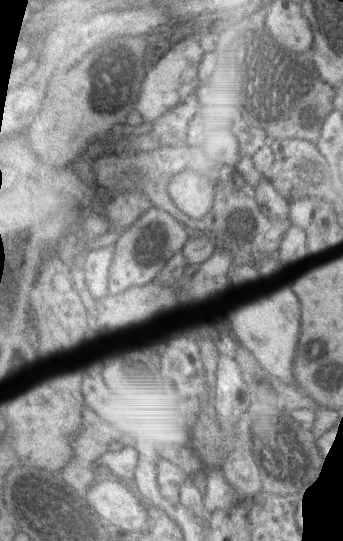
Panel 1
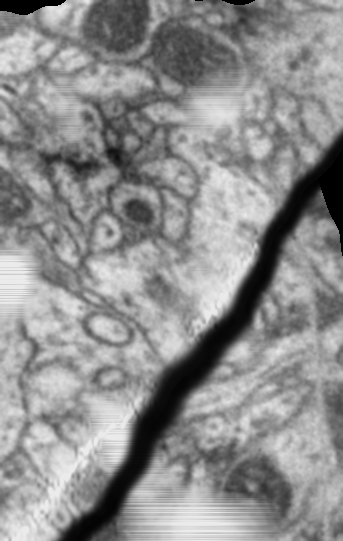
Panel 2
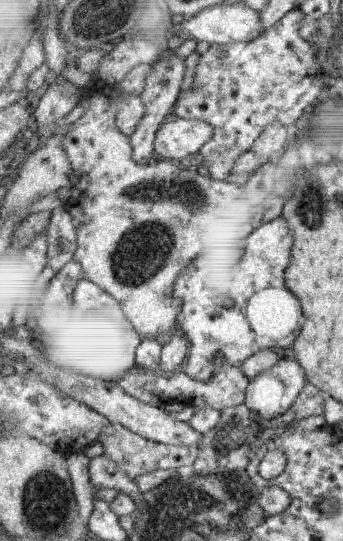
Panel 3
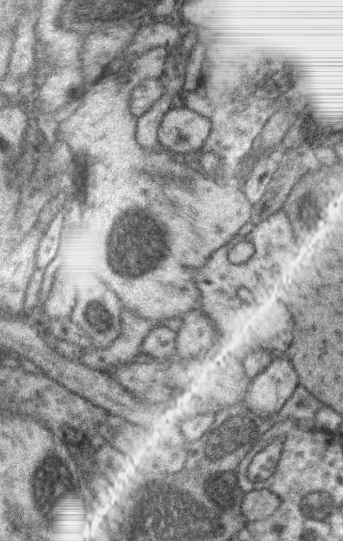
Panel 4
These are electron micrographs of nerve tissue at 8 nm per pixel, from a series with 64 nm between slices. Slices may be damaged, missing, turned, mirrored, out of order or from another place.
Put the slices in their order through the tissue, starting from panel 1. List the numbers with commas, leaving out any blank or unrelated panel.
1, 2, 4, 3

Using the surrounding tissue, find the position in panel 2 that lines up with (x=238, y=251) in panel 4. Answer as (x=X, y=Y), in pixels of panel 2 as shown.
(x=110, y=329)

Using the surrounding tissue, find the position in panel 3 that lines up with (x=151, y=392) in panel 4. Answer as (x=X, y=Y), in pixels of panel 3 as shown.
(x=143, y=398)

